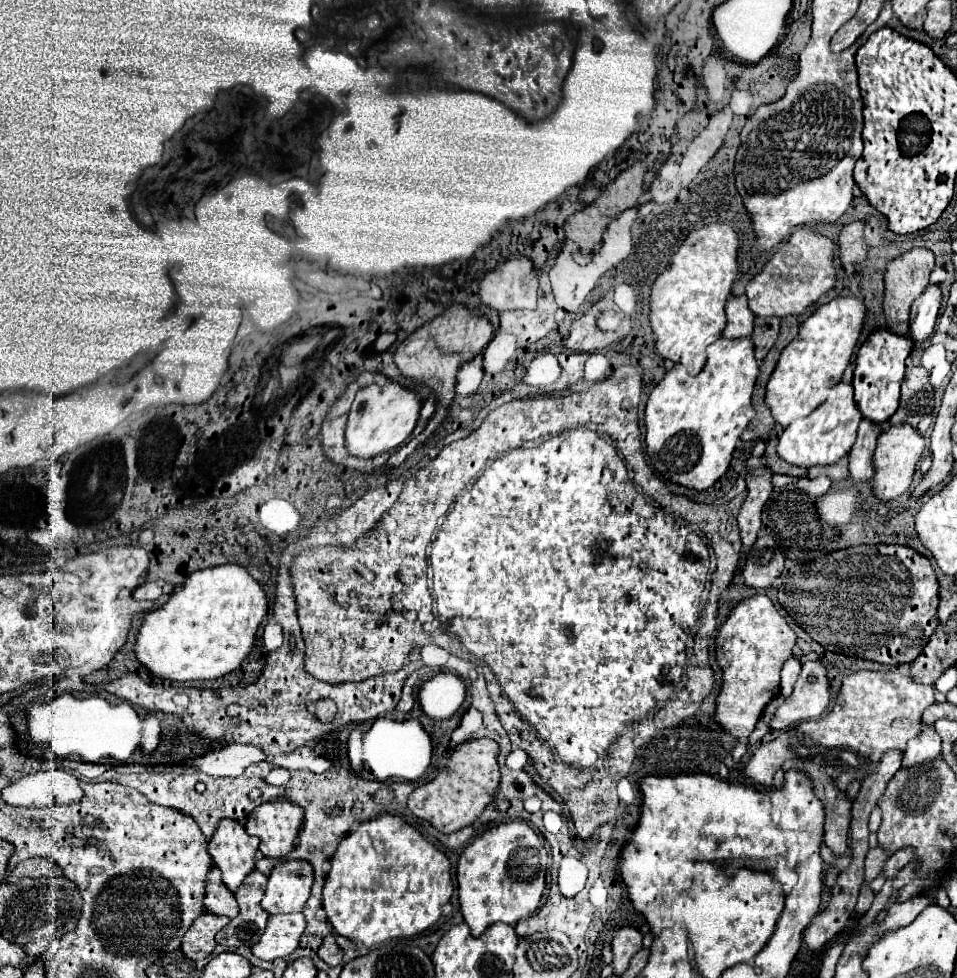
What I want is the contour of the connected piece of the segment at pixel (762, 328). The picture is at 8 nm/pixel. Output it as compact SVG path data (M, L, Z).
M757 318L755 320L755 332L753 332L753 344L755 344L755 358L763 360L767 350L773 346L779 334L779 320L777 318Z

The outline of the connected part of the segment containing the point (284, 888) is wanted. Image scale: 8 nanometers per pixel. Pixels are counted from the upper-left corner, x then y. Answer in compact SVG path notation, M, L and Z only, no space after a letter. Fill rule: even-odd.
M285 860L273 868L261 906L269 914L303 912L311 884L313 866L307 860Z

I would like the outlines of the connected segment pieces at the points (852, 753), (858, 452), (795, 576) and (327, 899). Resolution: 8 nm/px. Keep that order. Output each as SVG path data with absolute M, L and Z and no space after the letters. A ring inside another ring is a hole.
M853 672L843 680L839 698L825 718L801 722L779 738L761 744L745 766L745 776L765 788L773 788L773 776L785 760L803 760L823 766L837 788L845 792L851 782L865 780L865 774L881 762L881 754L889 750L905 752L907 742L921 734L921 716L935 702L933 694L933 686L919 684L899 672Z
M867 420L861 422L857 432L857 442L849 452L849 476L853 482L869 482L871 476L875 474L873 452L879 434L881 434L879 426L873 426Z
M875 544L875 546L853 546L827 556L793 566L781 582L779 588L781 606L787 614L811 636L821 638L821 642L831 652L851 654L879 664L909 664L913 662L925 642L929 642L933 630L937 628L937 606L939 606L939 582L931 562L909 546L899 544Z
M383 814L375 820L363 822L355 832L347 834L339 842L331 858L331 872L327 874L323 886L323 908L327 912L327 920L339 936L373 948L385 940L411 938L431 928L441 918L441 906L449 902L451 896L453 880L449 858L403 818Z

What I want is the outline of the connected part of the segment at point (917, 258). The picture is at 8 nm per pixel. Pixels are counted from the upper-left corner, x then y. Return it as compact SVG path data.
M913 248L909 252L905 252L903 256L891 260L887 264L887 272L885 272L885 302L883 302L883 310L887 316L887 326L891 332L905 336L909 332L909 310L915 298L919 298L925 288L929 286L929 274L935 266L935 256L931 254L931 250L927 248Z

